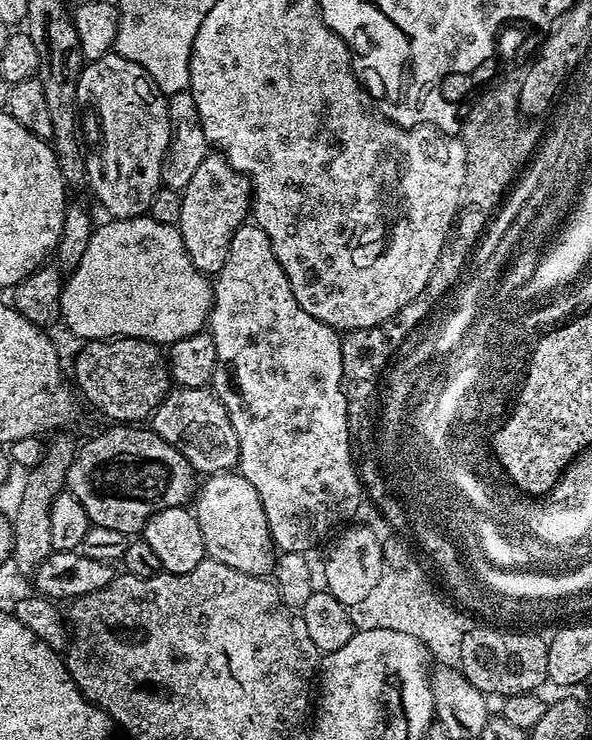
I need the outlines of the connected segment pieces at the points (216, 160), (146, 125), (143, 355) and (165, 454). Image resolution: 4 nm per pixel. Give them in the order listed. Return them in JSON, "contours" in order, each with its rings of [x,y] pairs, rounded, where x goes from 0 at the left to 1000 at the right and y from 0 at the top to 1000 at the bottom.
{"contours":[[[[355,208],[334,224],[328,241],[307,257],[307,295],[301,304],[311,336],[331,364],[346,370],[370,370],[378,364],[389,327],[421,296],[427,269],[426,245],[395,230],[377,208]]],[[[194,73],[144,85],[135,101],[142,104],[142,130],[162,130],[155,146],[169,165],[167,188],[182,189],[182,200],[172,195],[166,200],[172,226],[182,227],[182,249],[176,249],[176,272],[167,280],[182,285],[184,293],[198,297],[225,297],[230,292],[242,292],[248,288],[260,262],[274,253],[270,231],[291,180],[279,126],[257,109],[253,100],[247,100],[247,95],[233,89],[233,84],[220,84]]],[[[204,454],[188,459],[150,459],[128,481],[128,519],[135,530],[189,570],[243,570],[255,564],[258,554],[277,542],[287,528],[285,493],[272,466],[253,459],[228,459]]],[[[182,577],[189,578],[179,580],[171,589],[145,596],[142,601],[133,601],[117,632],[111,659],[125,673],[132,673],[132,678],[139,678],[139,689],[145,689],[150,704],[160,712],[199,716],[211,722],[236,722],[250,709],[250,701],[274,688],[316,682],[333,664],[334,643],[323,624],[257,582],[255,577]]]]}

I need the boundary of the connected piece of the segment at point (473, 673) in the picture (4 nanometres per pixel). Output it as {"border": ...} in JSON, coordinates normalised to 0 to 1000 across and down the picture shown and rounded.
{"border":[[[799,846],[780,862],[775,907],[806,932],[826,942],[856,943],[904,935],[927,923],[926,865],[899,851],[860,851],[850,846]]]}

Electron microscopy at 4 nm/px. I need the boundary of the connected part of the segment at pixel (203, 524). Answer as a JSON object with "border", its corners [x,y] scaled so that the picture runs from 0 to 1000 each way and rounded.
{"border":[[[399,635],[367,638],[346,649],[328,670],[328,696],[341,716],[346,747],[382,765],[395,765],[395,770],[409,770],[409,776],[451,780],[466,768],[470,751],[436,662]]]}

